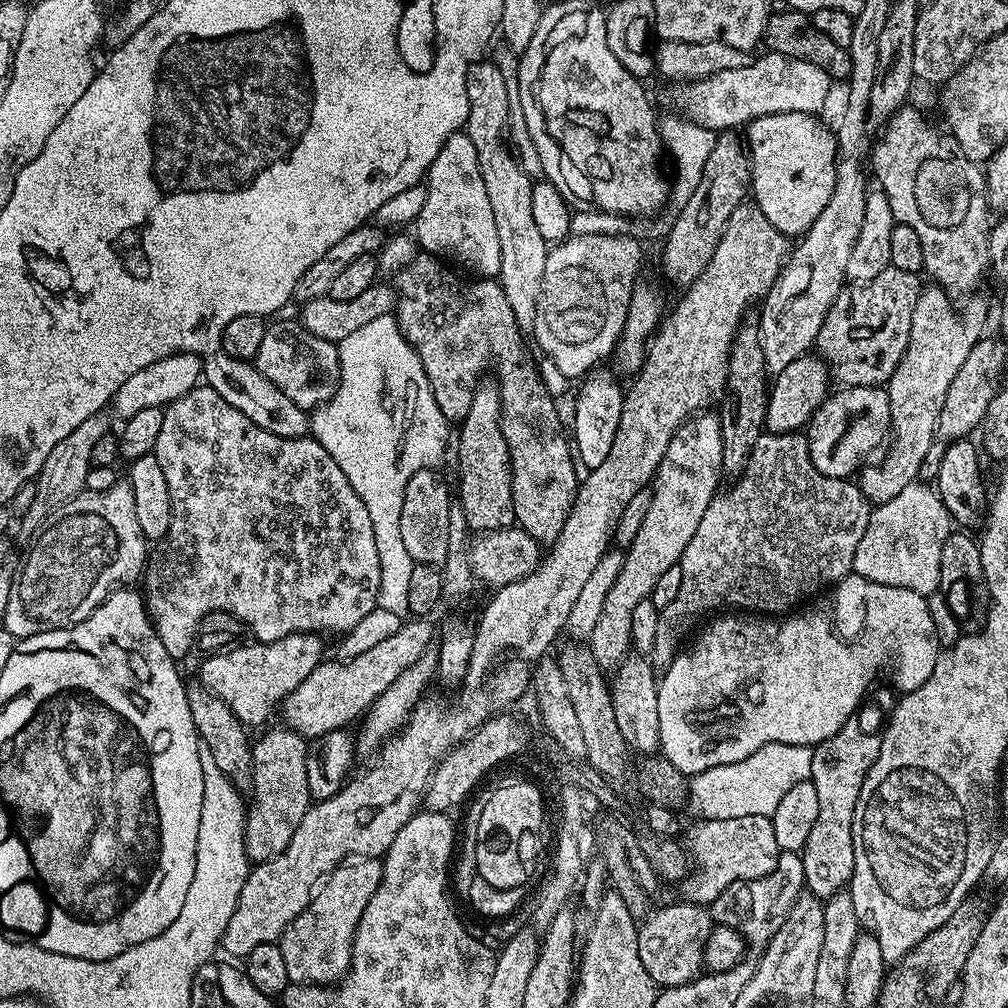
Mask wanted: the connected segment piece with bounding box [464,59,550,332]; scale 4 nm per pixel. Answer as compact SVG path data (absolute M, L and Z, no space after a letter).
M478 59L467 68L466 94L468 98L467 122L464 133L476 149L478 167L492 207L498 239L500 240L501 270L498 279L503 293L514 311L515 320L522 332L535 329L537 302L545 276L548 241L542 238L534 223L531 209L533 179L520 168L506 141L506 132L512 113L506 82L502 79L495 61Z

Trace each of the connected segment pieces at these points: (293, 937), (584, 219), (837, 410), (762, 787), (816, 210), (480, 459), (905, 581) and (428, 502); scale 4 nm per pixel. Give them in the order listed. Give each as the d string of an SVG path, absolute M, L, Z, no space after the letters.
M356 858L328 873L306 910L290 922L278 941L291 983L332 986L347 976L362 910L366 910L366 902L374 898L374 890L378 890L378 882L382 882L383 869L379 859Z
M675 115L666 119L663 117L660 122L661 145L667 155L669 152L674 160L674 174L672 173L670 182L669 199L661 216L651 217L649 219L650 224L645 224L648 223L645 219L629 217L621 213L612 213L605 209L590 208L590 210L573 211L569 228L573 235L632 236L646 242L650 238L662 240L668 236L670 230L673 229L674 222L677 220L677 214L686 208L687 202L690 202L690 197L694 194L695 187L701 181L702 170L705 168L706 159L714 150L714 142L717 137L717 133L713 129L702 127L702 125L694 123L687 117Z
M884 386L879 388L841 387L836 391L824 399L822 406L818 406L818 410L808 420L806 435L810 462L814 462L814 470L830 478L846 480L869 459L867 456L879 446L880 439L882 444L885 437L889 435L890 398L888 389Z
M767 744L762 750L754 750L750 758L742 758L742 762L730 762L730 766L714 766L710 770L702 770L688 781L687 803L705 820L718 818L746 818L746 814L762 814L771 816L778 810L778 802L798 782L809 779L812 774L812 748L807 744Z
M779 112L766 114L746 126L752 170L751 199L768 221L789 238L800 238L810 230L834 190L836 140L833 129L820 119L811 112Z
M495 382L481 383L480 387L476 389L474 398L470 402L470 410L466 414L466 418L459 421L458 428L460 428L460 441L455 441L454 452L456 448L456 460L460 463L460 496L458 492L458 502L462 506L462 510L466 514L466 522L469 529L473 533L486 533L488 531L496 531L499 528L511 528L516 524L516 515L514 514L514 498L512 497L512 467L508 461L508 447L506 446L506 438L502 436L502 426L500 425L500 386Z
M924 482L906 486L902 494L890 498L890 502L877 504L872 509L866 534L862 534L862 542L854 550L852 572L866 578L870 582L882 582L882 586L898 586L906 590L921 592L926 597L940 588L940 571L942 570L942 546L946 546L946 538L954 531L954 521L944 504L943 495L936 492Z
M435 468L418 470L410 482L406 482L406 494L402 494L402 518L398 521L406 554L418 564L442 566L450 554L450 506L454 496L448 493L448 484Z

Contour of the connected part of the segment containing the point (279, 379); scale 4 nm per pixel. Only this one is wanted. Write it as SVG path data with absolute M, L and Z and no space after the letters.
M300 322L272 324L265 327L262 346L258 346L256 368L274 382L295 403L305 410L315 410L338 390L340 381L340 349L326 338L315 337Z

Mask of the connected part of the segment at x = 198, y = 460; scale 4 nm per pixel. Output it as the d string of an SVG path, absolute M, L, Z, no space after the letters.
M197 386L192 388L185 396L178 398L164 408L162 431L158 433L158 442L154 454L158 458L158 466L162 466L162 474L166 474L166 486L170 486L172 513L170 514L170 530L164 535L163 540L159 541L157 548L160 549L157 552L155 549L149 555L147 565L142 573L142 585L144 584L142 595L144 603L148 605L148 616L152 619L152 625L156 628L158 638L162 638L162 646L166 646L166 654L170 654L173 660L183 661L183 656L188 651L193 651L194 641L200 631L202 618L206 618L206 614L211 612L234 614L234 618L241 620L249 633L253 632L256 635L253 637L259 643L269 644L278 638L286 638L290 634L298 634L299 632L315 632L317 634L325 634L324 632L343 634L349 632L354 626L358 626L358 622L362 622L362 618L366 618L366 614L370 614L370 610L377 608L380 567L378 566L378 545L374 543L374 526L370 526L370 514L366 511L366 506L362 506L362 498L358 498L358 494L354 494L354 486L350 486L350 482L346 482L346 474L342 474L342 470L338 470L338 462L334 462L334 458L330 458L330 454L326 454L326 450L317 440L309 438L307 435L302 437L278 437L276 434L270 434L269 431L262 430L261 426L256 426L254 422L250 422L246 415L236 410L234 406L230 406L229 402L226 402L216 390L207 386Z

